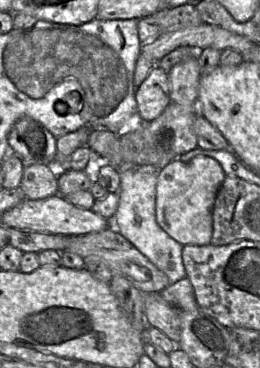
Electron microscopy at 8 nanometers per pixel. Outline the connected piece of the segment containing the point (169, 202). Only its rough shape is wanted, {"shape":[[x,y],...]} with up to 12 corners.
{"shape":[[199,155],[157,171],[156,221],[182,245],[211,243],[226,174]]}

